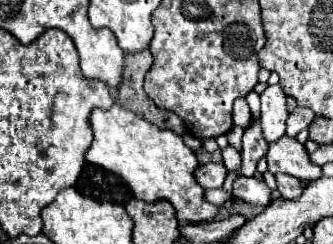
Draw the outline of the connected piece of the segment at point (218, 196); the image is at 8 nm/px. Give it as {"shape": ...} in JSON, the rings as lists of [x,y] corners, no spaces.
{"shape":[[[219,188],[219,190],[207,190],[207,192],[205,192],[205,198],[207,198],[211,204],[215,204],[215,206],[223,206],[227,200],[233,200],[235,196],[233,196],[231,192],[225,192],[223,188]]]}

